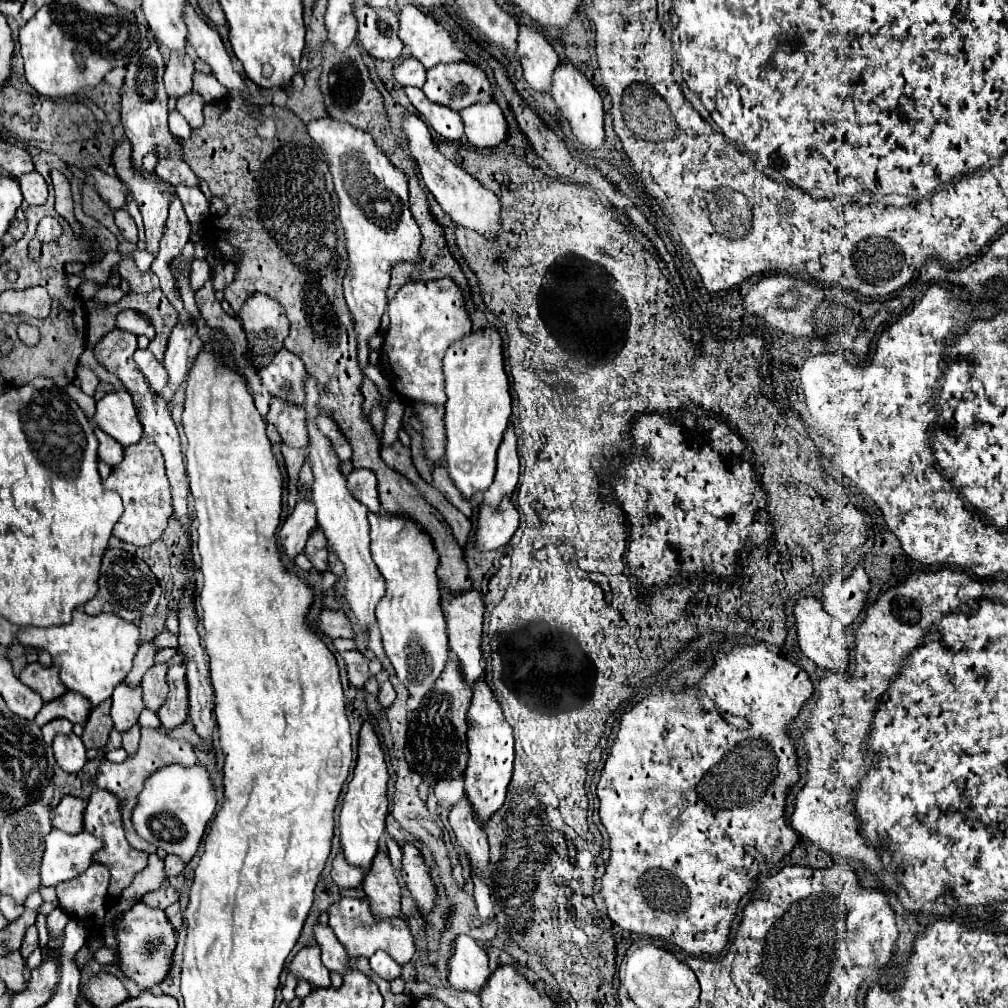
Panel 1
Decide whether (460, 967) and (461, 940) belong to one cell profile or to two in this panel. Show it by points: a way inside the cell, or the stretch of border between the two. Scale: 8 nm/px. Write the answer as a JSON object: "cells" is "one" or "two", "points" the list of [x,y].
{"cells":"one","points":[[460,954]]}

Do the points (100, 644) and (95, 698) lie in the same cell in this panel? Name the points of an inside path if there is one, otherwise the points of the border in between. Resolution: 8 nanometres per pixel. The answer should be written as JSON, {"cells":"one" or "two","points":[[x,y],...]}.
{"cells":"one","points":[[97,671]]}

